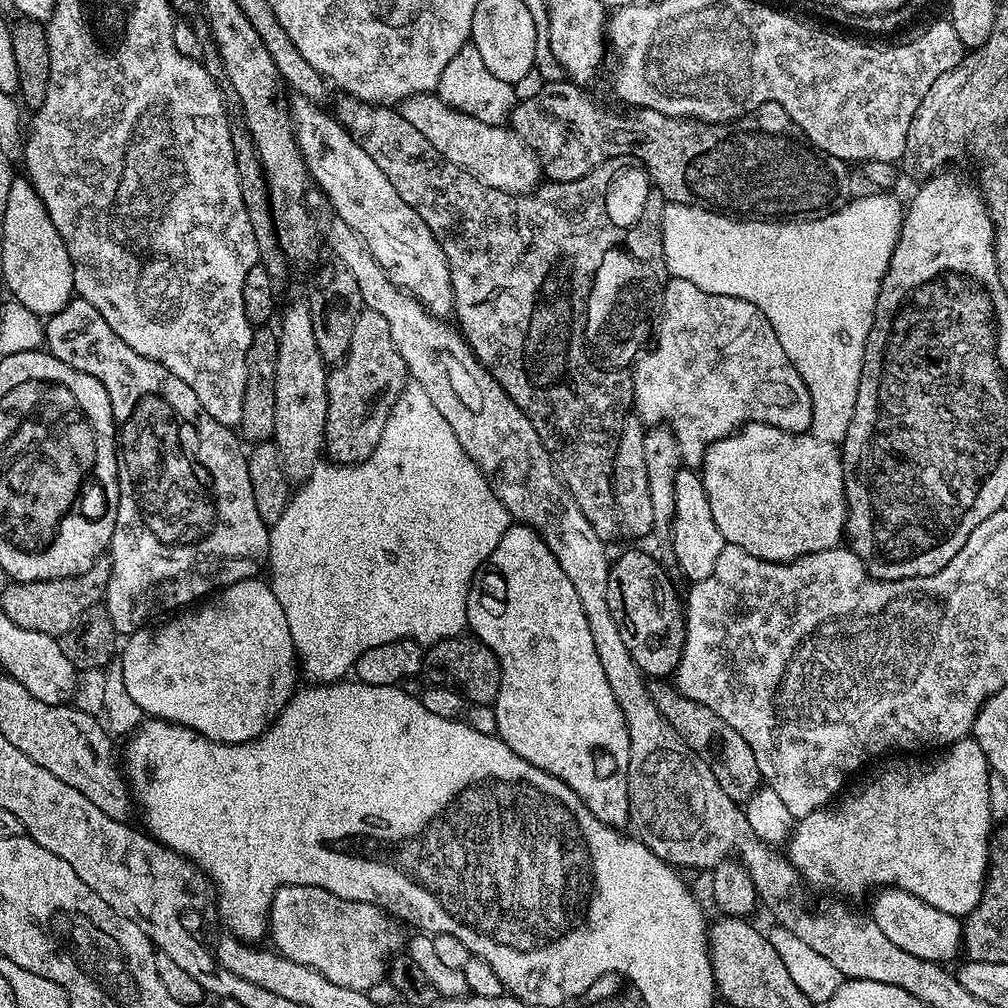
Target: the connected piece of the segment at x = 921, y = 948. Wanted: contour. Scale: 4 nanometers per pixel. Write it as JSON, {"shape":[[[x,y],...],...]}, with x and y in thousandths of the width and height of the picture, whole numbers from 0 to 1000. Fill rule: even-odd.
{"shape":[[[874,881],[868,889],[863,911],[871,923],[875,923],[875,927],[887,935],[887,938],[899,942],[899,946],[907,946],[907,950],[930,954],[941,954],[948,947],[953,947],[956,922],[949,910],[935,903],[927,903],[923,895],[915,895],[915,891],[894,881]]]}

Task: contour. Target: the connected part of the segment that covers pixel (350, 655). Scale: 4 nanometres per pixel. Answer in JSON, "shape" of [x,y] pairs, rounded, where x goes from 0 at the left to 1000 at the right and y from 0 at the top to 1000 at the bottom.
{"shape":[[[407,379],[401,384],[387,407],[387,415],[383,415],[383,427],[379,427],[379,435],[371,450],[367,450],[367,454],[363,454],[360,460],[314,458],[310,469],[295,484],[298,485],[289,489],[280,514],[269,521],[264,567],[270,570],[270,588],[272,593],[276,593],[276,601],[280,601],[280,609],[284,609],[284,621],[288,621],[288,633],[294,642],[297,666],[306,667],[310,679],[332,679],[334,675],[342,674],[350,666],[350,659],[357,649],[379,638],[410,634],[420,641],[428,641],[447,631],[455,631],[464,623],[462,597],[468,575],[482,554],[486,554],[489,540],[498,538],[498,530],[502,530],[506,522],[506,513],[502,502],[494,498],[483,474],[476,468],[476,463],[466,455],[462,446],[458,446],[454,435],[450,435],[446,419],[435,411],[431,399],[427,399],[419,383]]]}

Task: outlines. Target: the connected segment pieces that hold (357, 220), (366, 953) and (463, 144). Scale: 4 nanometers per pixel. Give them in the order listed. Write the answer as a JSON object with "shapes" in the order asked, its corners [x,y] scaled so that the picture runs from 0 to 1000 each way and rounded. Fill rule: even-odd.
{"shapes":[[[[291,94],[288,99],[290,131],[302,154],[307,176],[325,193],[334,215],[343,220],[379,264],[379,268],[399,289],[417,301],[429,313],[444,315],[449,313],[446,264],[438,244],[431,236],[427,224],[403,204],[403,199],[391,188],[387,177],[375,169],[371,157],[351,141],[328,110],[314,100]]],[[[313,875],[285,877],[275,883],[270,892],[270,902],[266,905],[266,916],[268,933],[270,929],[274,936],[271,937],[273,943],[278,947],[300,958],[308,958],[335,978],[343,978],[356,984],[365,984],[376,972],[382,971],[390,947],[396,945],[403,937],[403,929],[397,926],[398,918],[380,901],[367,895],[335,891],[335,887],[328,880],[318,879]]],[[[432,93],[408,95],[397,100],[395,109],[438,157],[442,157],[450,165],[462,169],[474,181],[499,190],[513,192],[527,191],[538,179],[538,160],[531,151],[527,151],[518,141],[518,137],[507,126],[494,123],[474,121],[474,117],[466,117],[466,113],[458,113],[450,109],[442,101],[438,101]]]]}

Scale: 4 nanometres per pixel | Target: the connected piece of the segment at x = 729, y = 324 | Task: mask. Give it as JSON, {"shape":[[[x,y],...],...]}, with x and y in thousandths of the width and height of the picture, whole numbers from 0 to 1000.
{"shape":[[[667,276],[659,283],[658,310],[659,314],[656,317],[654,314],[653,317],[655,330],[651,333],[651,345],[645,346],[644,349],[642,346],[632,356],[628,364],[627,399],[630,412],[640,422],[660,420],[666,425],[675,447],[675,455],[682,463],[688,466],[693,465],[698,459],[698,448],[705,440],[726,432],[727,429],[737,425],[740,421],[763,421],[781,429],[801,430],[805,426],[806,400],[804,399],[804,387],[800,387],[800,379],[796,379],[796,375],[792,371],[792,367],[788,367],[780,347],[776,347],[776,339],[772,339],[772,331],[768,327],[768,323],[764,323],[760,312],[756,312],[756,308],[752,308],[752,304],[748,304],[748,300],[740,300],[736,296],[724,296],[716,292],[704,292],[700,288],[692,288],[692,284],[688,284],[688,280]]]}

